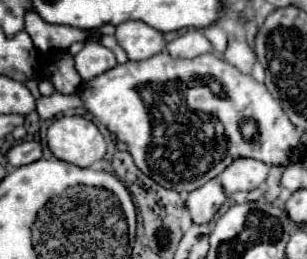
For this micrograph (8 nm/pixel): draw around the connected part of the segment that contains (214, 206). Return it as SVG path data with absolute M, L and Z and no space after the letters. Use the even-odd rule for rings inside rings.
M217 179L207 181L203 187L195 189L187 197L187 207L191 209L191 217L195 223L209 223L219 207L225 203L227 195Z

